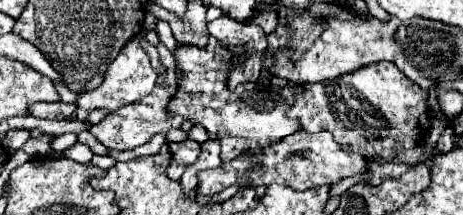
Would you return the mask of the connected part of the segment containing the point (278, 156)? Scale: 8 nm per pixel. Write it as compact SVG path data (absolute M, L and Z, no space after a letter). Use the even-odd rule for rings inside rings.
M297 131L279 143L265 147L261 153L249 153L249 155L239 155L229 163L223 163L217 169L203 171L199 177L199 193L201 195L215 195L231 185L237 187L257 187L257 185L287 185L297 191L307 191L309 187L319 187L319 185L333 185L345 177L355 177L355 175L367 175L369 167L361 155L345 153L343 147L333 139L329 131L321 133L307 133L307 131Z

